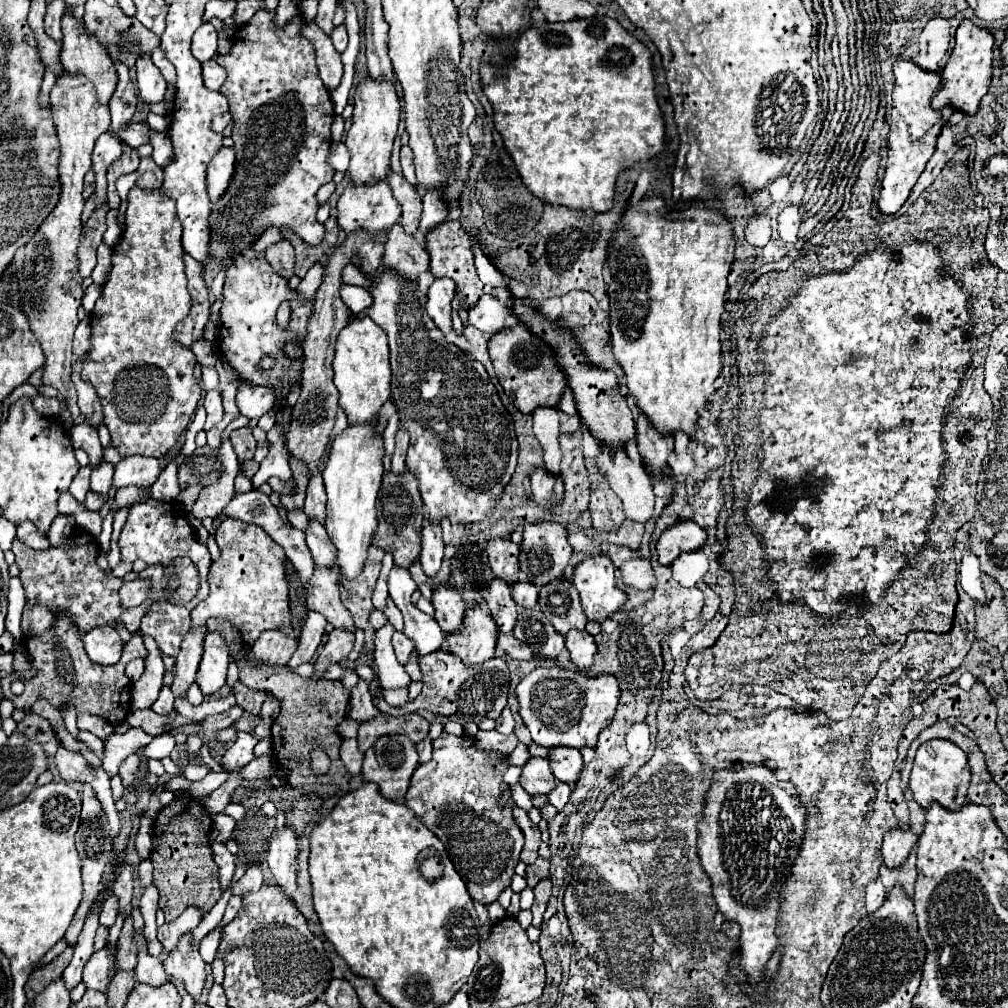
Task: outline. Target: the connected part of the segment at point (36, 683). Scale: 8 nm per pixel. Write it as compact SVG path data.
M65 615L55 617L53 629L47 631L45 635L29 637L25 643L25 649L27 649L31 667L35 667L39 673L31 679L25 679L25 691L19 697L15 697L9 691L11 681L19 679L19 673L17 671L9 673L5 679L1 679L5 697L11 699L17 709L31 709L33 703L37 703L39 699L45 699L51 705L55 705L59 711L63 711L67 703L73 703L77 713L99 715L101 719L109 721L111 725L125 721L125 717L129 713L129 689L131 689L131 681L125 675L125 665L135 657L147 655L147 649L143 645L143 635L133 633L131 643L123 645L121 659L115 665L107 665L107 667L95 665L85 655L85 649L81 647L79 637L81 637L81 633L73 627L73 623L69 623L69 619L65 619Z

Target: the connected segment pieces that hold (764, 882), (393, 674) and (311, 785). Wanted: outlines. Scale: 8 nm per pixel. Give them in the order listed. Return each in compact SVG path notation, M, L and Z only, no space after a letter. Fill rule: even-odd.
M739 763L737 767L717 771L717 777L713 777L713 785L707 791L703 809L703 833L699 835L699 859L713 883L713 899L725 921L737 923L741 927L737 941L741 971L747 973L751 985L759 985L763 981L767 961L773 957L779 945L775 929L779 925L781 891L791 875L795 859L799 857L801 843L807 831L805 821L807 809L805 805L801 805L795 787L787 781L779 781L775 777L775 771L769 769L765 763Z
M387 621L377 633L375 633L375 667L377 677L383 689L401 689L411 685L411 677L405 673L403 665L397 661L393 647L391 647L391 635L393 625Z
M333 629L329 633L327 643L323 645L321 655L315 661L315 675L311 679L301 679L295 677L291 673L289 667L283 667L281 671L253 671L251 667L247 667L243 663L245 655L249 653L249 647L243 645L241 655L235 659L239 663L239 679L243 685L247 685L249 689L265 689L269 691L273 697L279 699L281 703L281 711L273 721L273 759L277 763L277 767L283 771L285 781L305 793L305 795L319 795L323 801L333 797L333 795L345 795L349 793L349 773L343 767L341 759L339 759L339 747L341 747L341 737L335 731L335 727L345 719L347 715L347 705L349 705L349 691L343 687L341 681L333 681L333 679L323 679L325 669L331 661L343 661L349 657L349 653L353 651L355 645L355 635L351 631L337 631ZM313 745L323 745L327 755L331 757L331 767L329 773L323 777L313 775L313 771L309 769L309 761L307 761L307 753L311 751Z

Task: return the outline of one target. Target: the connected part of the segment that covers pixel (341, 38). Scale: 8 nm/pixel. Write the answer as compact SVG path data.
M345 25L333 27L331 39L333 39L333 45L337 47L337 51L339 51L339 53L343 53L343 51L345 51L345 47L347 47L347 29L345 29Z

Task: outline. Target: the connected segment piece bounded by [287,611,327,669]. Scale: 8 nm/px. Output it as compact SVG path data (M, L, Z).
M309 611L309 617L307 617L305 627L303 627L301 637L299 637L297 651L293 653L291 661L287 663L291 669L295 669L295 667L307 663L307 661L315 655L315 651L317 651L317 647L319 647L319 641L321 641L321 635L323 635L323 631L325 631L325 625L327 625L327 619L325 619L321 613Z

